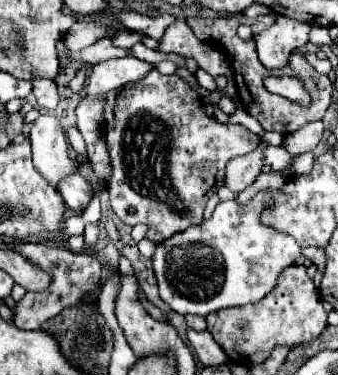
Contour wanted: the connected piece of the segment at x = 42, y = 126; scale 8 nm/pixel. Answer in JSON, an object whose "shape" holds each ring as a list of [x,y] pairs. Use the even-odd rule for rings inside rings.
{"shape":[[[42,114],[32,122],[30,142],[34,166],[52,186],[56,186],[66,174],[78,170],[78,166],[66,154],[68,138],[54,116]]]}

